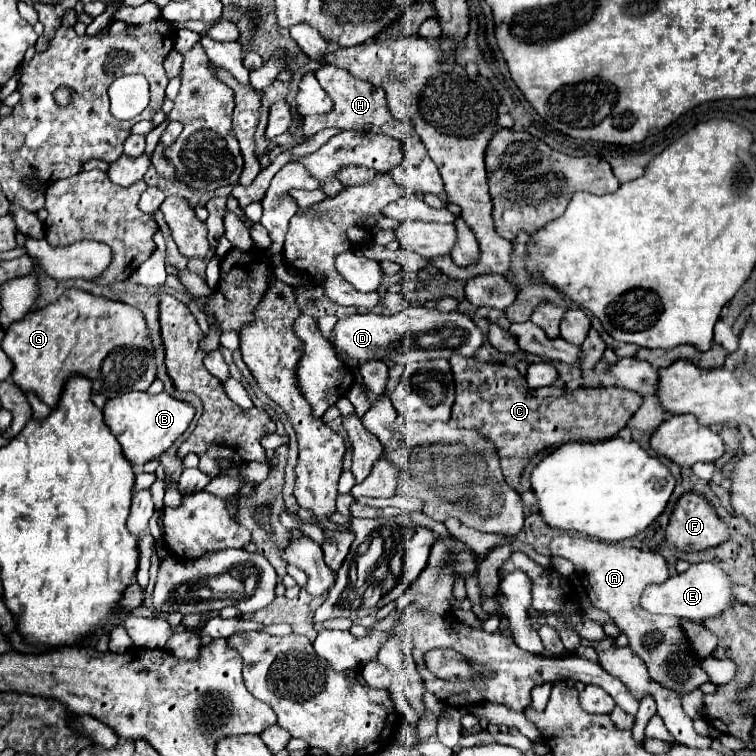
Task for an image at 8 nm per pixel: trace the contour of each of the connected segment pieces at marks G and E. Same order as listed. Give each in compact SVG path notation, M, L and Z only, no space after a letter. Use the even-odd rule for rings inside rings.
M79 288L67 290L57 302L27 314L17 324L11 324L7 328L1 348L15 366L11 372L11 380L23 392L33 392L49 408L57 406L65 382L77 374L89 378L93 384L93 392L99 392L107 398L113 398L125 390L147 390L155 380L153 350L143 314L133 306L127 306L123 302L111 302L107 298L93 296Z
M699 562L699 564L691 564L687 572L671 576L669 580L665 580L665 584L651 584L649 588L645 588L639 604L645 612L701 622L705 618L713 618L721 614L733 602L731 586L733 584L729 582L727 574L719 566L711 562Z

